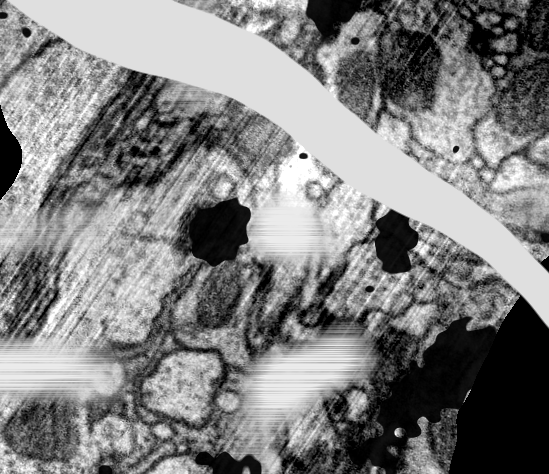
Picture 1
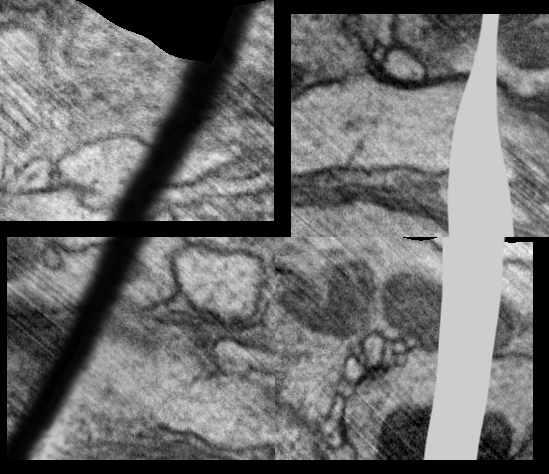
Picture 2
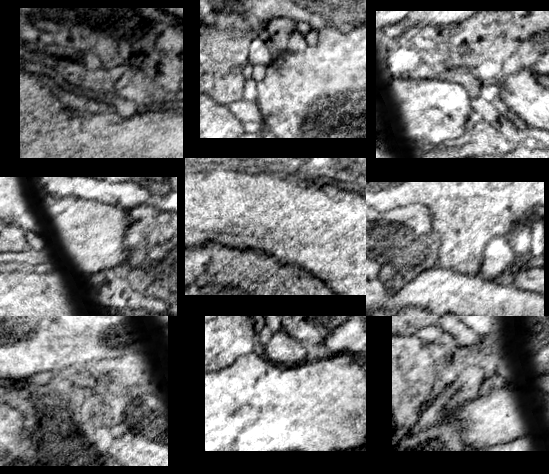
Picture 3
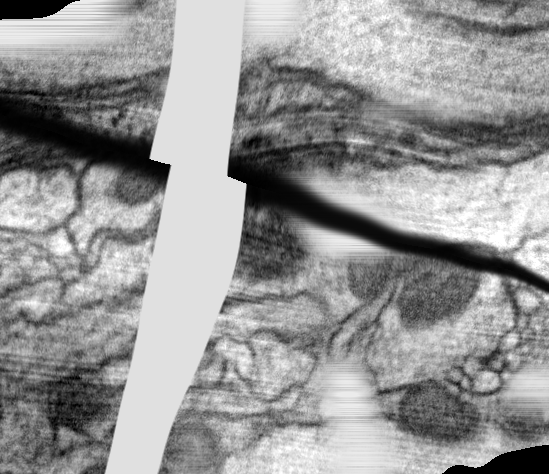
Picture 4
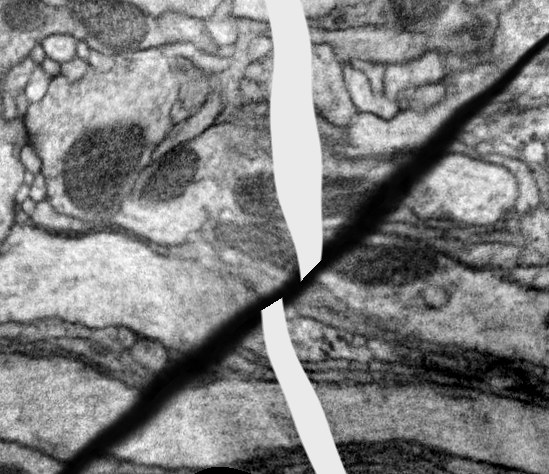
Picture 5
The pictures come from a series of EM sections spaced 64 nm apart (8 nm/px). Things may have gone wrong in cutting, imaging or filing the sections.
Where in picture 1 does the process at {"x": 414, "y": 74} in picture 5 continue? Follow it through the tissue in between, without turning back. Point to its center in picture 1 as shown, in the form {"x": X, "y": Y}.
{"x": 357, "y": 404}

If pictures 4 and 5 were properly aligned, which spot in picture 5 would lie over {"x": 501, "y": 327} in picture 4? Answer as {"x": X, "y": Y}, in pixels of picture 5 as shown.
{"x": 42, "y": 107}

